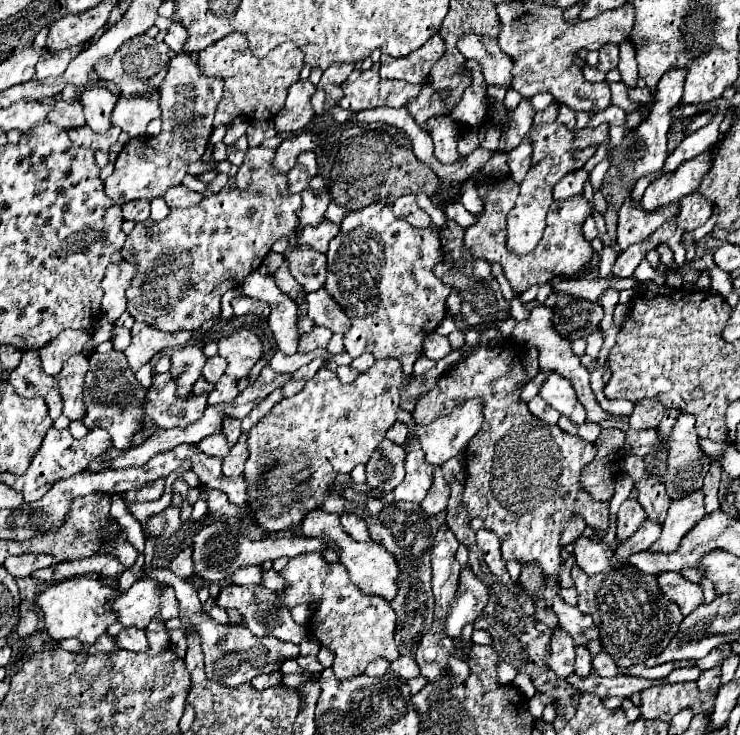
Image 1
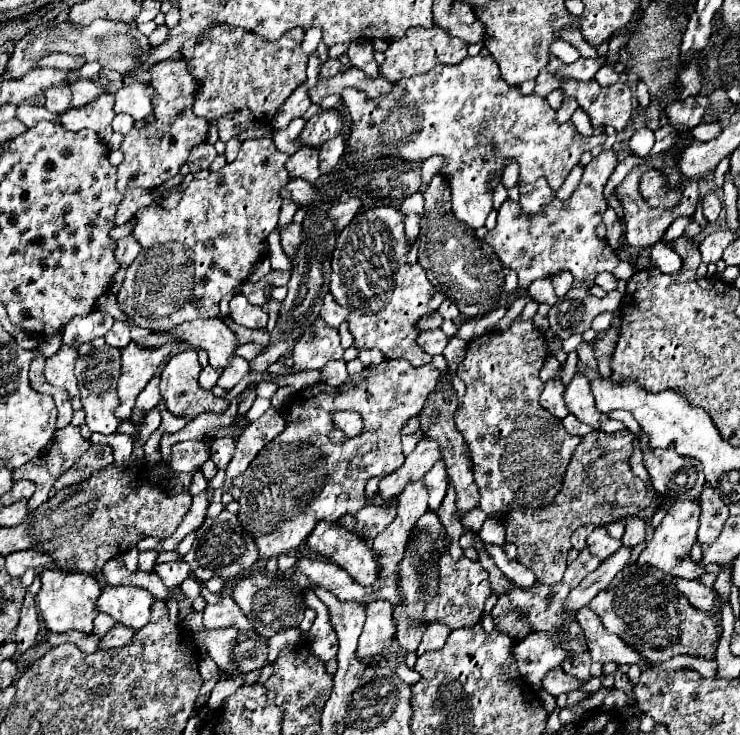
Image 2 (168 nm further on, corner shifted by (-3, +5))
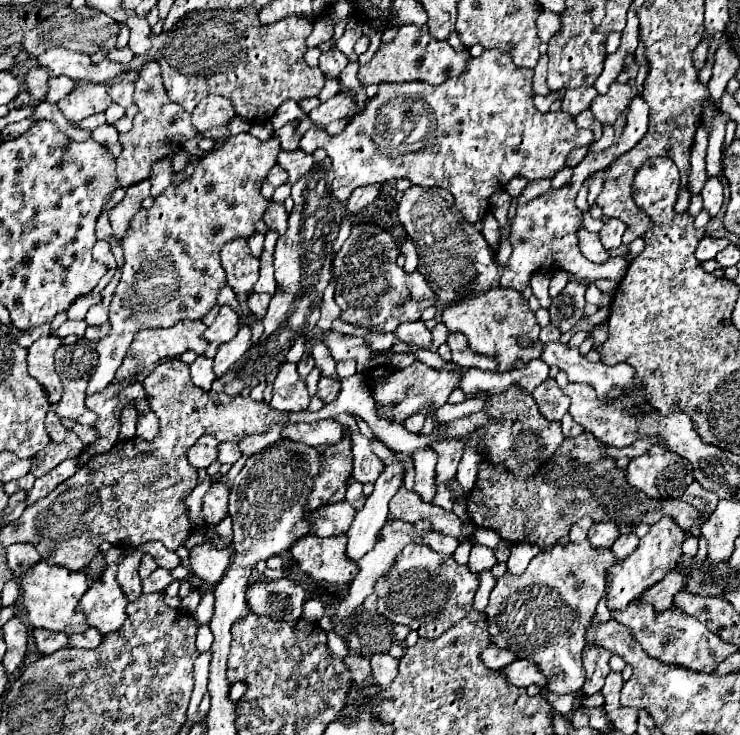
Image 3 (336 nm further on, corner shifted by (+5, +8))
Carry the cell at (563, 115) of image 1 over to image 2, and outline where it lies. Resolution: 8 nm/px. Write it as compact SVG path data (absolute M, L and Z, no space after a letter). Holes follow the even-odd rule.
M576 110L574 114L572 114L572 124L576 126L576 130L580 132L580 134L584 134L584 136L590 136L592 132L594 132L594 128L592 128L592 124L590 124L590 118L588 118L588 114L584 114L584 110Z

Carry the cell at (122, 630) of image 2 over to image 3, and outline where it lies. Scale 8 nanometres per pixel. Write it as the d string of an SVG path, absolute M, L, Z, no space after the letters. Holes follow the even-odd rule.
M86 629L84 633L70 635L68 647L78 647L78 649L96 649L102 641L102 635L96 629Z

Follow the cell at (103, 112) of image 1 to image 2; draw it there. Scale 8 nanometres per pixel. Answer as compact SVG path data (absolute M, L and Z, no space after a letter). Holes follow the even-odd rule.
M76 80L70 82L70 90L72 90L72 106L74 108L82 108L90 102L94 102L98 96L102 96L106 92L104 86L92 82L92 80Z

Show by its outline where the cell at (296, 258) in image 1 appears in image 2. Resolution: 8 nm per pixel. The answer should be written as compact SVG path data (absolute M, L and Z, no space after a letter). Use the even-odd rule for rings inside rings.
M290 224L280 232L280 240L282 240L282 248L284 254L294 260L298 250L300 250L300 242L302 242L302 226L300 224Z

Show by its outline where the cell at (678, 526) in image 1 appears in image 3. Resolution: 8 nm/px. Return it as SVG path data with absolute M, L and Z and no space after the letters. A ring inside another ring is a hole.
M660 519L656 525L650 527L648 535L644 535L636 547L636 551L612 565L606 571L608 577L608 589L606 589L606 605L610 611L624 611L632 599L636 599L640 593L650 589L654 583L662 581L666 573L670 573L676 567L676 561L682 555L682 543L684 543L684 531L672 523L672 519Z

